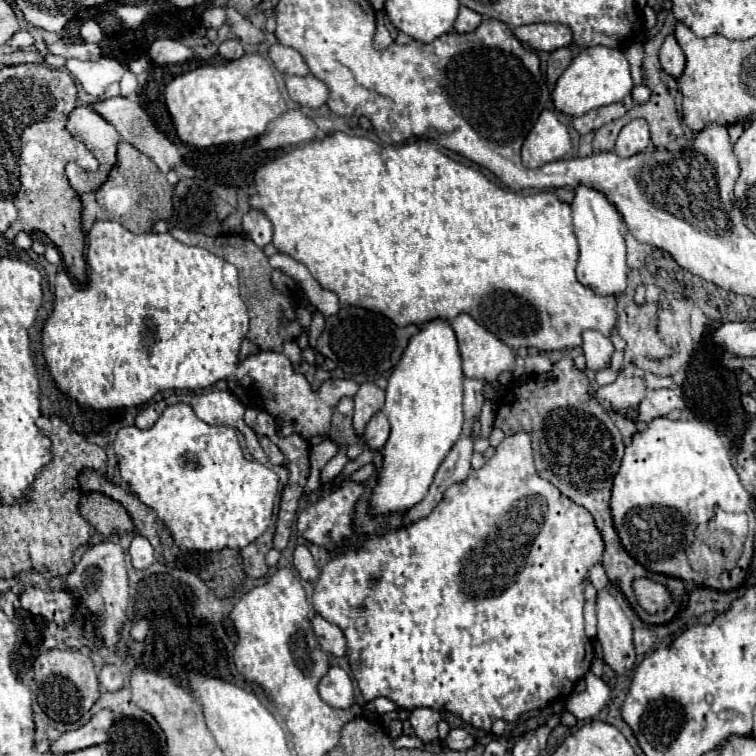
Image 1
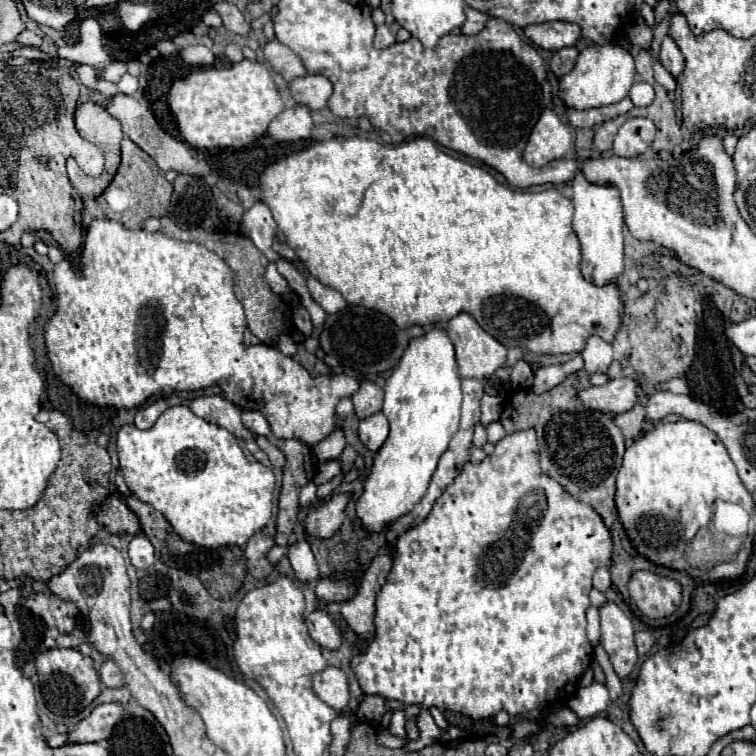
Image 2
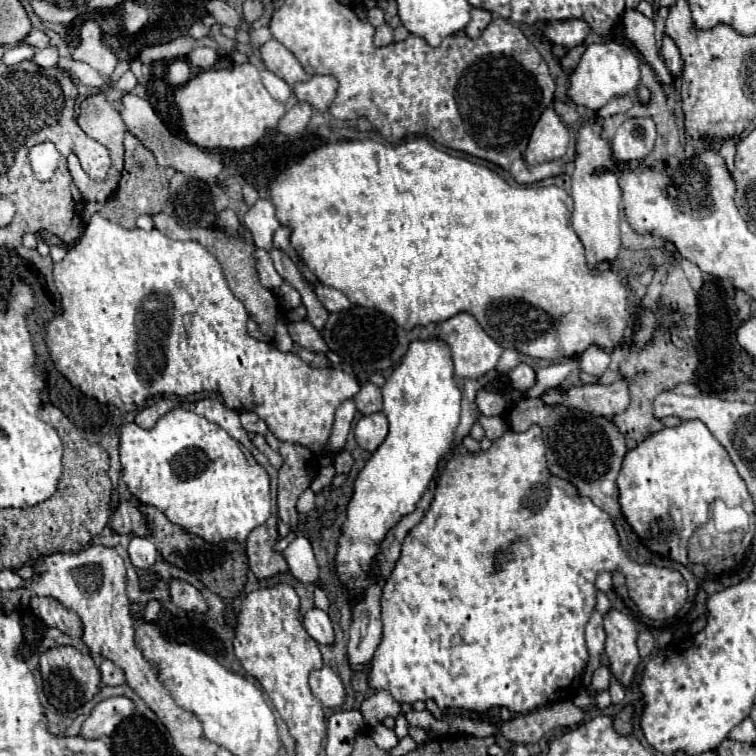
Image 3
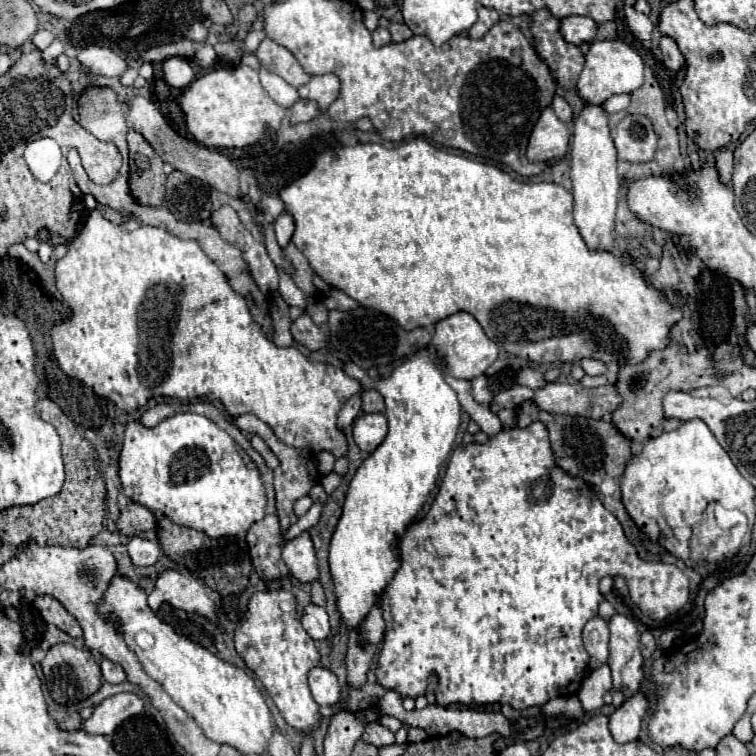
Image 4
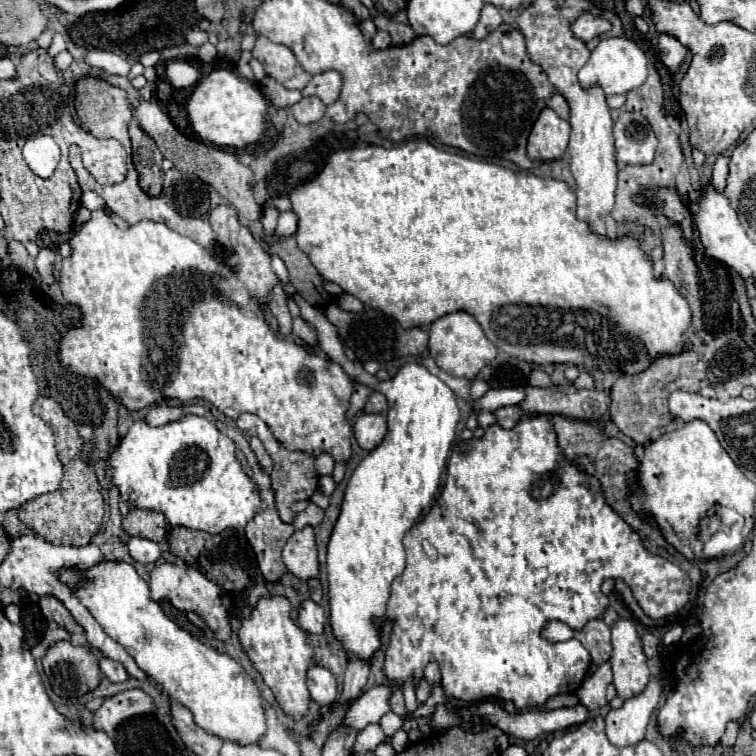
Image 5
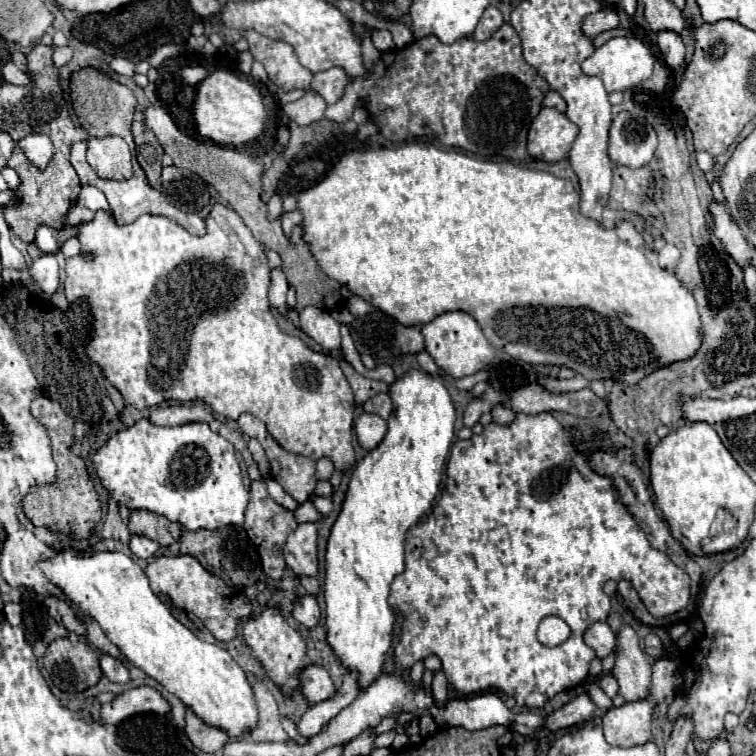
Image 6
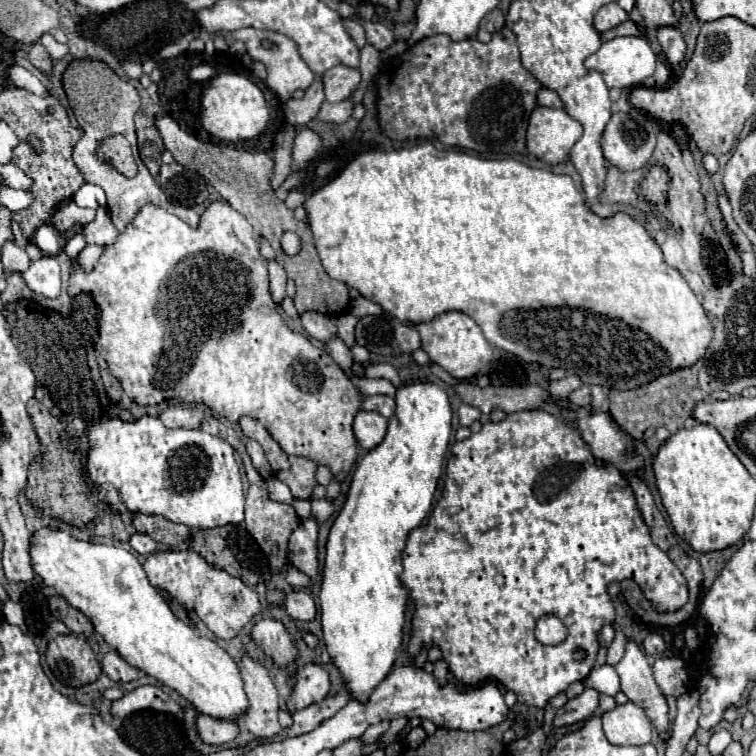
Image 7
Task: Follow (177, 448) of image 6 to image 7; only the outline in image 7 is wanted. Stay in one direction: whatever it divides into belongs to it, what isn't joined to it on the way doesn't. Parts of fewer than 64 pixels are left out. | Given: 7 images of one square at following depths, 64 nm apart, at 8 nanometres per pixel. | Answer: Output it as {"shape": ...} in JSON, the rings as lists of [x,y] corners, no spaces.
{"shape":[[[118,416],[102,420],[88,428],[90,450],[86,470],[98,488],[98,500],[120,512],[122,506],[132,514],[158,514],[170,522],[190,528],[218,528],[240,524],[244,520],[244,492],[240,468],[234,460],[234,450],[228,442],[204,430],[172,430],[156,416],[138,420],[122,420]]]}

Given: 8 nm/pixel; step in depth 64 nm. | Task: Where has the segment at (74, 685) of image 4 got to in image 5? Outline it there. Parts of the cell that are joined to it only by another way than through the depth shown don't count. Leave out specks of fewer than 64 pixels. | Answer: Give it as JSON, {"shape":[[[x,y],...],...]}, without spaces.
{"shape":[[[68,640],[52,644],[42,658],[42,666],[52,690],[64,698],[84,696],[102,680],[94,652],[88,646],[74,646]]]}

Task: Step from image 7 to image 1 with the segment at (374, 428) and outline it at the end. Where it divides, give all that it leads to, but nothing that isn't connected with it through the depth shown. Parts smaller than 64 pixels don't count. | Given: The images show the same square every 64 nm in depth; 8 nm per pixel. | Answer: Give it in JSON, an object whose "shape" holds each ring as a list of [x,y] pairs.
{"shape":[[[378,412],[378,414],[374,414],[374,416],[368,420],[362,438],[364,438],[364,442],[366,442],[372,450],[380,450],[380,448],[386,444],[388,434],[390,434],[388,418],[386,418],[382,412]]]}

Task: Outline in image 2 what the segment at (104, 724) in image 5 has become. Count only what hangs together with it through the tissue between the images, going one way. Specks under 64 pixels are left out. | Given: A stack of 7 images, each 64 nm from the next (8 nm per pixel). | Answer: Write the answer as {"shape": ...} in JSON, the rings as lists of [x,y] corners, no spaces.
{"shape":[[[118,702],[98,704],[88,718],[72,728],[68,742],[100,742],[106,740],[118,720],[126,714],[124,706]]]}

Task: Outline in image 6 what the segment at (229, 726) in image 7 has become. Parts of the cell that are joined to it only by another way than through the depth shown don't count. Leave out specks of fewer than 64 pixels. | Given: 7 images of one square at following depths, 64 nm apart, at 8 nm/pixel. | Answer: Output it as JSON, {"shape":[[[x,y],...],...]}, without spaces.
{"shape":[[[194,712],[186,714],[186,734],[196,748],[210,752],[210,754],[218,752],[230,740],[230,736],[224,730],[208,726]]]}

